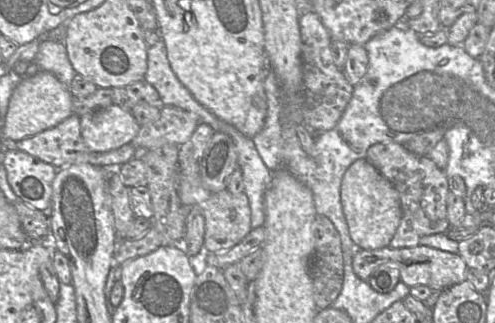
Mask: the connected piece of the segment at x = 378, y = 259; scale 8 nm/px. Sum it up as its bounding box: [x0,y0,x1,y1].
[352,245,467,292]

